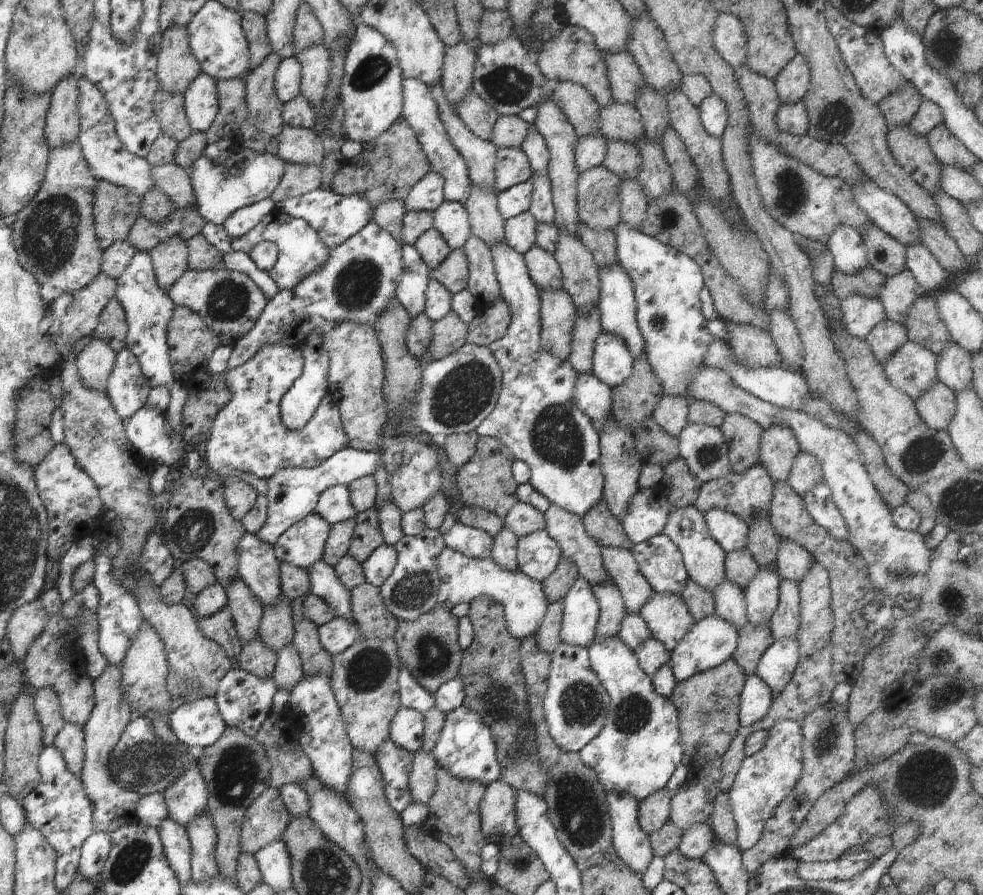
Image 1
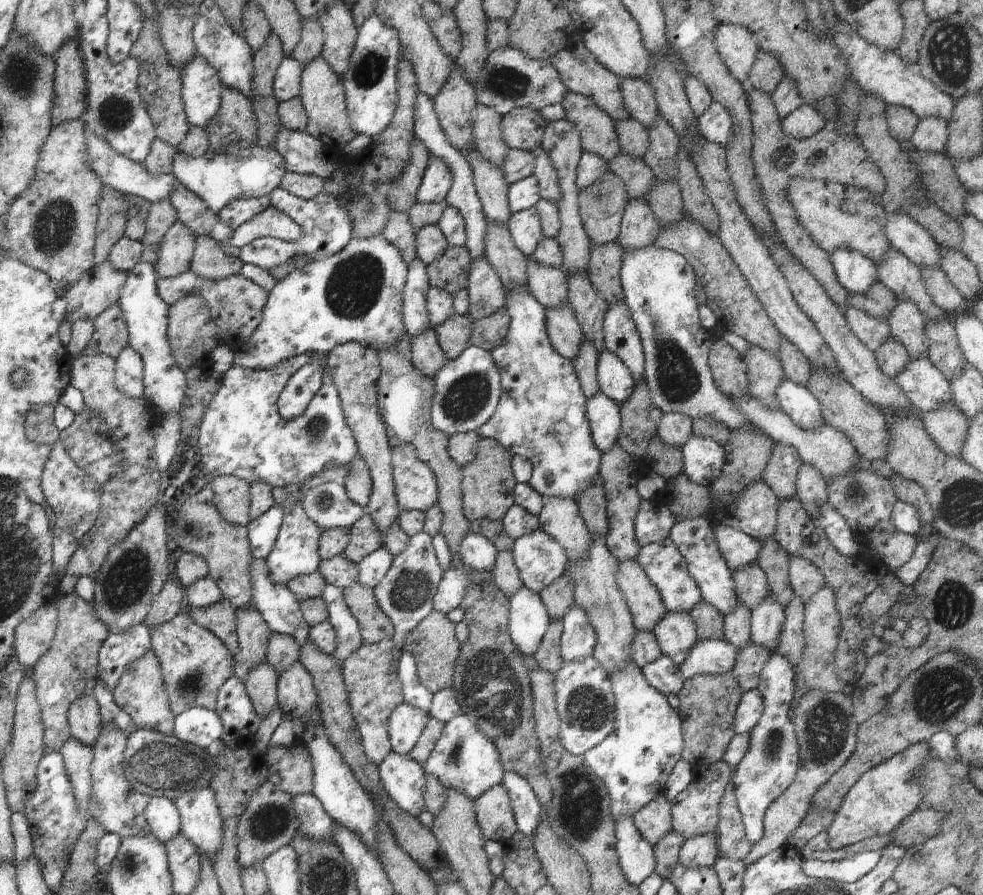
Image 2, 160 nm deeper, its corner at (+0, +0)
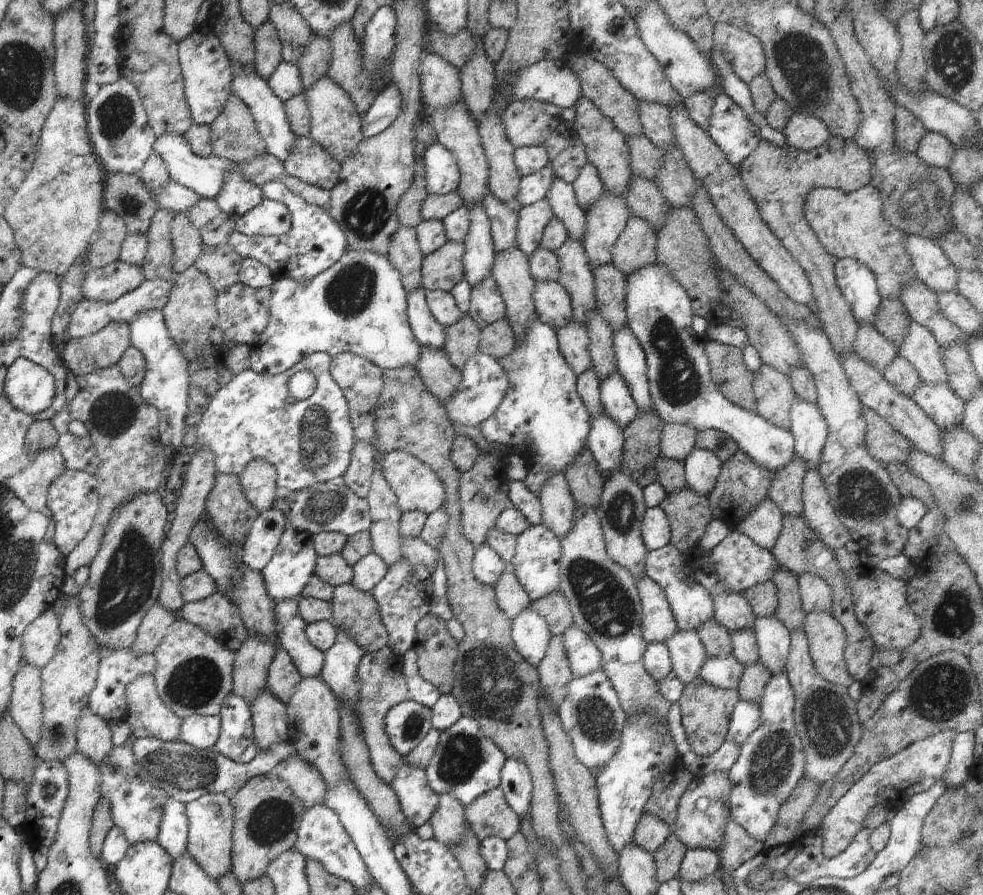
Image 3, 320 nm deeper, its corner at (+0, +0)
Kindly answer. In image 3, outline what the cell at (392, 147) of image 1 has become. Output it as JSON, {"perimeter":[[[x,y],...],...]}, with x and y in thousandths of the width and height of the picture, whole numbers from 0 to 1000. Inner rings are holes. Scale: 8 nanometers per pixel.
{"perimeter":[[[423,174],[419,208],[405,225],[403,239],[408,253],[422,256],[429,247],[428,230],[436,215],[433,212],[433,193],[429,175]]]}

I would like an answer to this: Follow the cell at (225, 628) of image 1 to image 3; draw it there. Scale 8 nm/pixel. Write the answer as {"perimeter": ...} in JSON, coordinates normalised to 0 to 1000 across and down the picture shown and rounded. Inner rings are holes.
{"perimeter":[[[222,659],[204,672],[188,673],[181,688],[222,714],[238,731],[253,711],[242,678]]]}

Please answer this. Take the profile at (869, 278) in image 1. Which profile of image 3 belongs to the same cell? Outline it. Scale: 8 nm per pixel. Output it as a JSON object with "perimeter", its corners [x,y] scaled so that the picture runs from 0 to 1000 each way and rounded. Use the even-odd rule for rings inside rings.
{"perimeter":[[[897,333],[888,364],[908,385],[916,389],[922,375],[927,356],[921,342],[914,334]]]}

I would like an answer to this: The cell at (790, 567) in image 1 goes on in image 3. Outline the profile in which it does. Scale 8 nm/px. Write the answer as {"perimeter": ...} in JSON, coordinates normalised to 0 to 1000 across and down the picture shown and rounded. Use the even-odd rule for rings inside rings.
{"perimeter":[[[818,640],[811,646],[811,649],[817,683],[820,687],[825,684],[845,684],[848,661],[839,648],[833,644]]]}

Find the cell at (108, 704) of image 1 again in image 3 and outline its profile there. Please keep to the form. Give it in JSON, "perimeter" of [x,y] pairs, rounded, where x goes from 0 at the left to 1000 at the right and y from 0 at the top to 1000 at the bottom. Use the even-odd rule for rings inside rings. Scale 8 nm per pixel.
{"perimeter":[[[132,830],[113,838],[110,847],[104,850],[100,856],[103,865],[103,889],[108,893],[114,906],[116,921],[124,927],[128,939],[132,943],[146,940],[158,940],[160,937],[163,917],[165,916],[166,903],[173,896],[172,889],[161,879],[158,879],[153,873],[146,873],[146,866],[139,855],[135,836]]]}

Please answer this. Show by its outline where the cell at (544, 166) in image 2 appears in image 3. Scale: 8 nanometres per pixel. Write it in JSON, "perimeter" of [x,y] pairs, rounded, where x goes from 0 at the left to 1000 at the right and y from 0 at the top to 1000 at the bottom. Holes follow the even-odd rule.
{"perimeter":[[[565,199],[556,217],[565,242],[572,248],[580,267],[592,269],[597,258],[595,237],[588,228],[583,207]]]}

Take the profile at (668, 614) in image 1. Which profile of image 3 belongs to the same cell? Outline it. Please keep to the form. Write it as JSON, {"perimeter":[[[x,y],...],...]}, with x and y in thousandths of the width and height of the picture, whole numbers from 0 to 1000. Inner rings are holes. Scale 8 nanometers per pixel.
{"perimeter":[[[691,704],[675,720],[681,726],[686,753],[696,764],[702,764],[711,756],[712,747],[721,733],[708,705]]]}

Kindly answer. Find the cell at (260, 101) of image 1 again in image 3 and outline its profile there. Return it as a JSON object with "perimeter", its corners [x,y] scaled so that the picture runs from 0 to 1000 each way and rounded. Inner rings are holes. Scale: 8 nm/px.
{"perimeter":[[[273,20],[259,35],[259,80],[273,89],[286,70],[286,47],[278,25]]]}

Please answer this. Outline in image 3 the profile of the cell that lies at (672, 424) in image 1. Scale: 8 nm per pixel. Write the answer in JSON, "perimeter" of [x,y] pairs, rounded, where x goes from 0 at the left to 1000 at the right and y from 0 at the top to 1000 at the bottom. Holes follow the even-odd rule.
{"perimeter":[[[677,473],[670,496],[671,509],[696,515],[707,502],[708,488],[709,480],[703,476]]]}

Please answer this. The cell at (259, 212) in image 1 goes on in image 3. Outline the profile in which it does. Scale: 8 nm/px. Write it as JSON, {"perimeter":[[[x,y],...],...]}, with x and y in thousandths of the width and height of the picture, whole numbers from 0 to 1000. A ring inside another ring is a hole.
{"perimeter":[[[244,191],[230,193],[229,203],[219,221],[228,239],[242,246],[247,239],[261,231],[270,219],[262,207],[253,202]]]}

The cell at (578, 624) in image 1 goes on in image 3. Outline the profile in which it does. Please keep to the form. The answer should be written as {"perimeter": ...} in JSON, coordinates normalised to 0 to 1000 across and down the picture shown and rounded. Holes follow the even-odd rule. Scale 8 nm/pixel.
{"perimeter":[[[583,697],[572,712],[584,758],[612,747],[612,732],[608,723],[588,698]]]}

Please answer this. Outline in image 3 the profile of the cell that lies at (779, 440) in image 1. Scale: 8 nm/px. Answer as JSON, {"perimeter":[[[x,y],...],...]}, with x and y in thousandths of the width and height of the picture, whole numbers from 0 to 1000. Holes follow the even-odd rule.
{"perimeter":[[[809,507],[800,521],[791,524],[786,530],[781,556],[785,558],[789,562],[789,565],[793,568],[798,577],[814,578],[817,574],[816,542],[820,526],[821,523],[819,516]]]}

